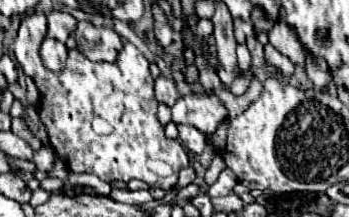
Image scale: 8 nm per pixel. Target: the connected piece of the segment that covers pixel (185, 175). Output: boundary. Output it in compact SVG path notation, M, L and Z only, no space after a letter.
M187 166L187 168L183 168L183 170L179 172L179 182L177 182L175 190L173 190L173 192L169 192L169 194L171 194L171 196L175 196L179 188L183 188L183 186L191 184L193 180L195 180L195 170L193 170L193 166Z

